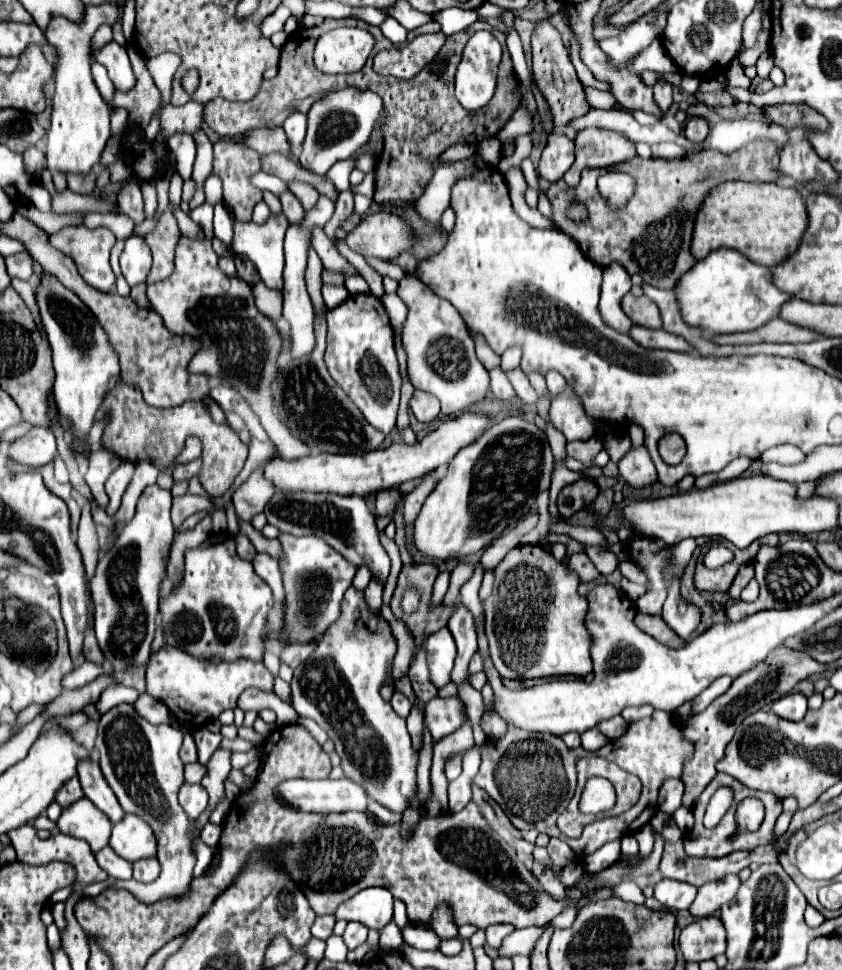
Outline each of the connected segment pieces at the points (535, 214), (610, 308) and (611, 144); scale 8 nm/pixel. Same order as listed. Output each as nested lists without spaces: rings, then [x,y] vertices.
[[[511,188],[511,200],[513,200],[513,208],[515,208],[515,212],[517,212],[519,218],[523,218],[525,222],[529,222],[529,224],[535,226],[535,228],[549,228],[549,230],[553,228],[551,220],[545,218],[545,216],[539,212],[539,208],[527,206],[527,202],[523,200],[523,192],[517,192],[515,188]]]
[[[609,264],[603,270],[603,286],[601,286],[601,302],[599,310],[603,320],[619,332],[629,332],[631,320],[621,310],[621,298],[631,290],[631,276],[621,268],[621,264]]]
[[[585,128],[575,136],[575,162],[563,176],[569,186],[577,186],[583,168],[609,168],[621,160],[637,156],[635,144],[611,130]]]

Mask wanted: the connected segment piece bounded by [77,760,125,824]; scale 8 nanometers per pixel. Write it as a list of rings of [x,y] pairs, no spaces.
[[[83,760],[79,762],[77,766],[79,770],[79,780],[81,780],[81,786],[83,786],[83,792],[85,796],[113,822],[121,822],[125,818],[125,812],[123,808],[119,806],[113,790],[109,788],[107,780],[103,778],[101,774],[101,768],[97,762],[93,760]]]

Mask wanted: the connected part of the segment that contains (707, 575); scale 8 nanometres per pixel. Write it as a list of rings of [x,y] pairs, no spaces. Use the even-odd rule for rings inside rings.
[[[735,550],[735,560],[729,562],[723,568],[707,570],[707,568],[695,568],[695,588],[707,590],[707,592],[727,592],[731,588],[731,582],[743,562],[751,562],[757,556],[757,552],[741,552]]]

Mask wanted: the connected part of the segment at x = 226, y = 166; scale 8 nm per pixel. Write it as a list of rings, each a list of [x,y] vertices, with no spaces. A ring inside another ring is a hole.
[[[213,154],[213,174],[223,182],[223,202],[237,220],[251,220],[255,204],[263,200],[263,192],[251,184],[251,176],[259,170],[261,168],[231,168],[231,156],[221,158],[221,154]]]

